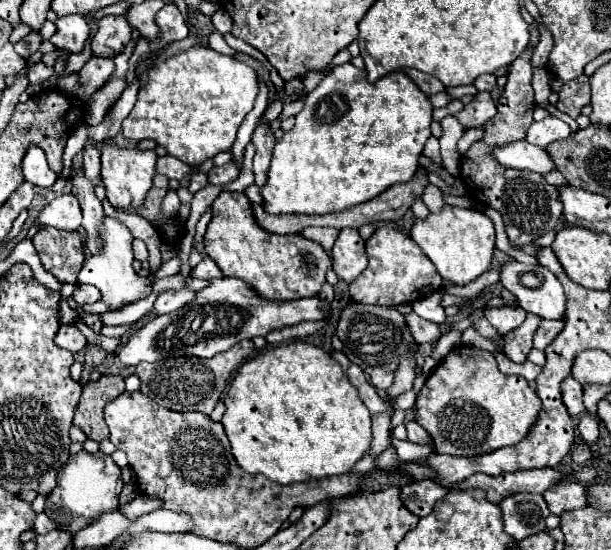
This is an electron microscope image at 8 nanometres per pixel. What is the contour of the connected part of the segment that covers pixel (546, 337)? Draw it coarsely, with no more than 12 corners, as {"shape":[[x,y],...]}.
{"shape":[[563,321],[539,325],[533,337],[535,349],[545,351],[561,333]]}

